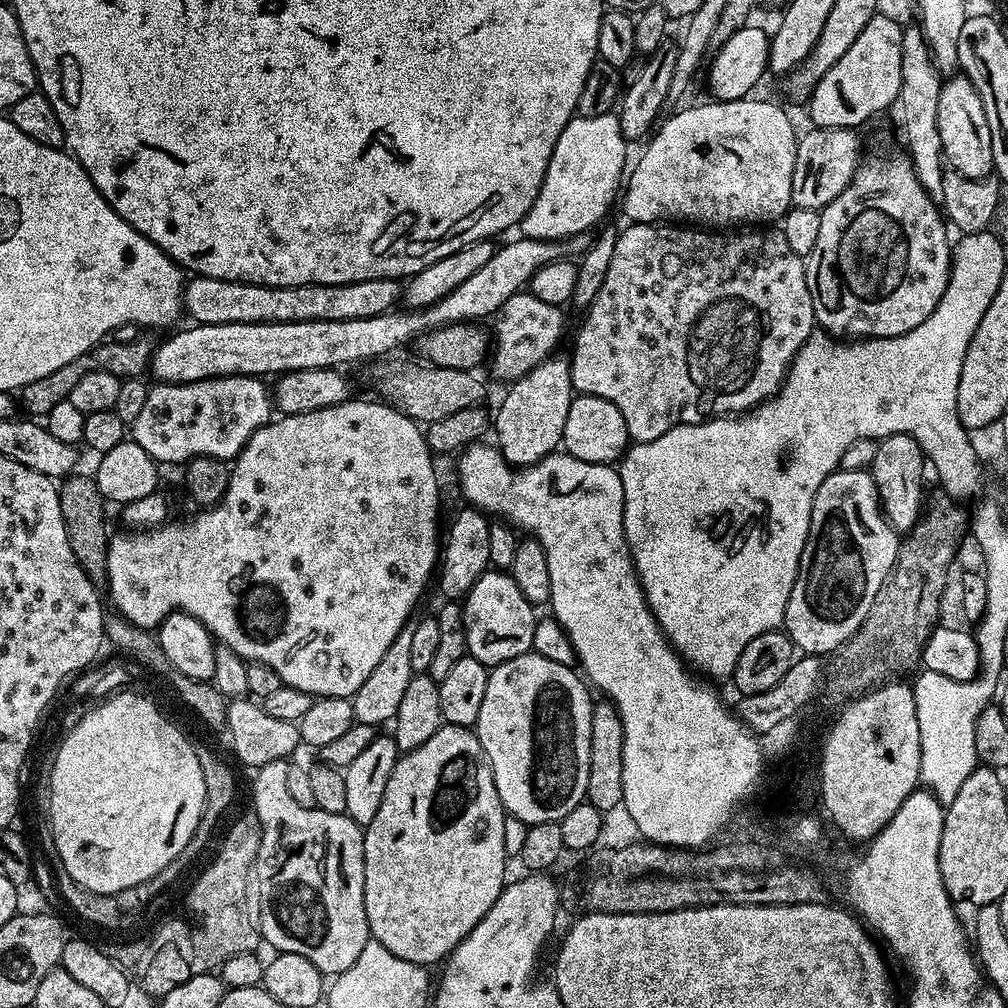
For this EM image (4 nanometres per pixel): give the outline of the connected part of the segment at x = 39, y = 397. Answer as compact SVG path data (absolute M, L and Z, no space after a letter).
M139 338L127 343L121 343L114 339L101 342L84 356L74 358L74 362L66 362L66 366L58 366L58 370L54 370L54 374L46 374L46 378L38 378L38 382L30 382L26 387L19 389L19 407L21 404L28 411L25 413L29 417L47 417L48 412L54 410L54 406L58 406L58 402L68 398L70 390L74 390L74 382L78 382L78 378L82 378L82 374L94 370L106 370L110 374L121 378L143 377L149 371L153 347L153 341L150 342L145 338Z

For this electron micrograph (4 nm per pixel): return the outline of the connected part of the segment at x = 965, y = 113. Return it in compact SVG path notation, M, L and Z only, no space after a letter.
M952 74L941 83L938 94L938 135L942 137L944 159L951 171L979 180L993 175L994 150L990 126L986 122L986 106L982 106L982 98L968 76Z

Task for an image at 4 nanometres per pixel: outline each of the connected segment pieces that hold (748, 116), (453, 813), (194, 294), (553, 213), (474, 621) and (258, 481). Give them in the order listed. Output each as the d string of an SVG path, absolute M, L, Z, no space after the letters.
M752 99L725 100L684 108L674 113L664 125L661 123L643 145L645 148L640 161L633 168L631 165L627 173L626 187L622 192L627 219L633 224L683 222L708 230L764 226L779 221L792 204L798 132L792 129L791 118L778 105L768 100Z
M444 724L434 734L434 738L426 738L422 746L418 746L412 752L405 752L397 759L394 770L390 774L390 782L386 782L386 794L382 794L382 806L378 806L378 814L374 814L372 822L364 828L363 842L363 901L366 902L366 918L369 935L378 940L382 946L386 946L390 952L408 962L433 966L447 959L451 952L458 947L482 922L486 910L494 906L494 902L500 897L500 891L504 888L504 847L502 846L502 826L504 825L504 804L498 798L498 790L494 786L492 767L488 765L488 759L480 745L480 739L476 737L472 728L459 728L453 724Z
M193 275L184 286L184 312L192 315L191 319L198 324L281 324L307 320L342 322L354 318L374 318L389 312L401 296L401 283L386 278L370 278L366 282L349 284L266 286Z
M607 112L598 114L598 118L573 116L562 134L558 134L550 166L546 166L546 178L542 178L542 190L538 190L534 206L520 219L519 231L539 240L567 240L579 232L595 229L621 191L628 148L619 115Z
M507 571L484 572L464 597L462 607L468 643L467 655L478 658L478 662L495 666L532 651L538 612L518 590L516 581Z
M349 398L343 400L340 404L335 404L329 408L322 410L314 410L306 414L294 414L293 416L281 415L279 418L273 418L268 423L263 424L261 428L252 435L246 442L246 446L237 455L235 460L231 461L230 471L228 474L228 485L226 486L226 494L216 504L205 507L197 516L192 516L189 520L184 520L181 524L172 524L173 522L165 522L158 528L149 528L147 530L124 530L128 532L120 532L111 537L108 542L108 557L106 558L106 570L108 571L108 582L106 591L112 599L112 604L119 615L125 616L129 622L139 628L149 630L159 629L160 623L171 612L185 612L194 618L198 618L206 625L208 631L221 645L234 650L245 662L253 664L265 664L270 666L280 679L281 684L289 684L294 686L294 690L302 690L306 694L310 694L313 698L322 696L347 696L351 697L357 690L358 686L362 686L362 682L366 682L366 678L370 678L370 670L374 670L374 666L378 666L378 662L382 662L382 654L390 649L390 644L398 637L404 624L413 619L412 611L416 608L416 603L424 596L424 587L428 584L428 579L433 579L434 573L438 568L438 557L442 551L442 524L440 528L440 480L436 477L436 464L434 453L428 447L426 438L424 437L425 429L421 427L417 421L411 420L409 416L399 412L397 408L392 408L386 403L372 400L356 400L357 398Z

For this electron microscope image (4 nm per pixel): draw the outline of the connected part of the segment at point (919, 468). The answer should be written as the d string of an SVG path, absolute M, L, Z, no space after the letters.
M906 432L883 437L878 446L878 454L874 454L874 462L870 469L872 481L876 483L884 517L898 534L911 532L922 515L922 505L925 503L924 464L926 468L924 451L918 446L914 437Z

